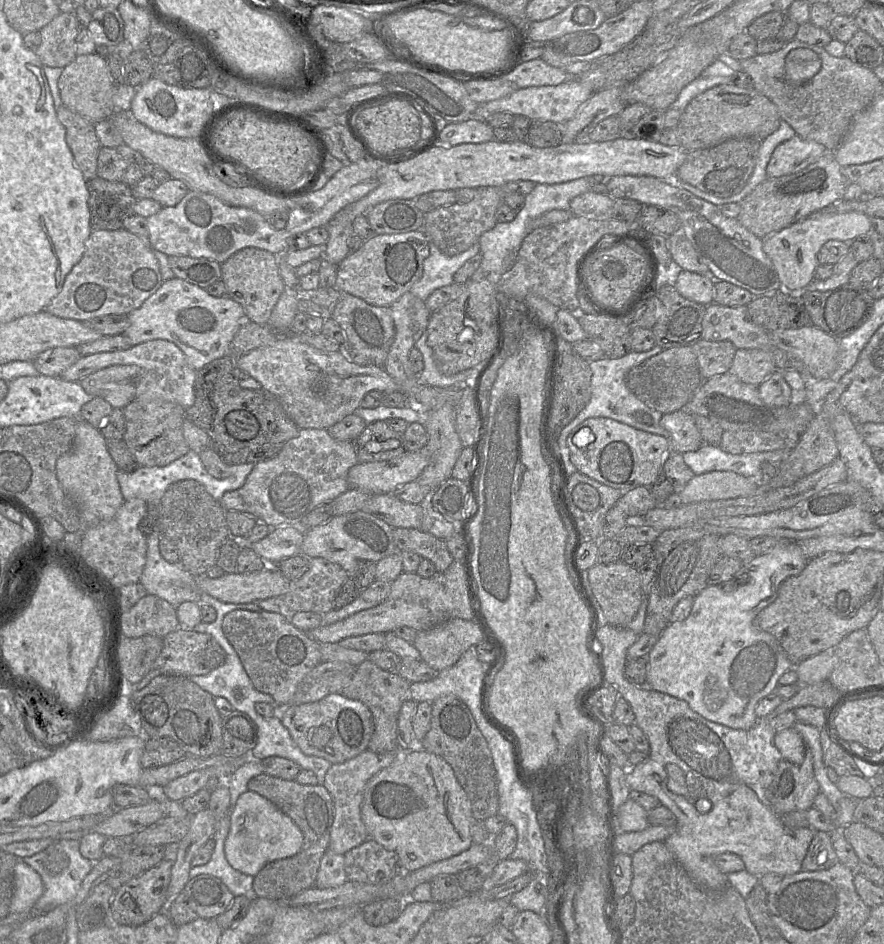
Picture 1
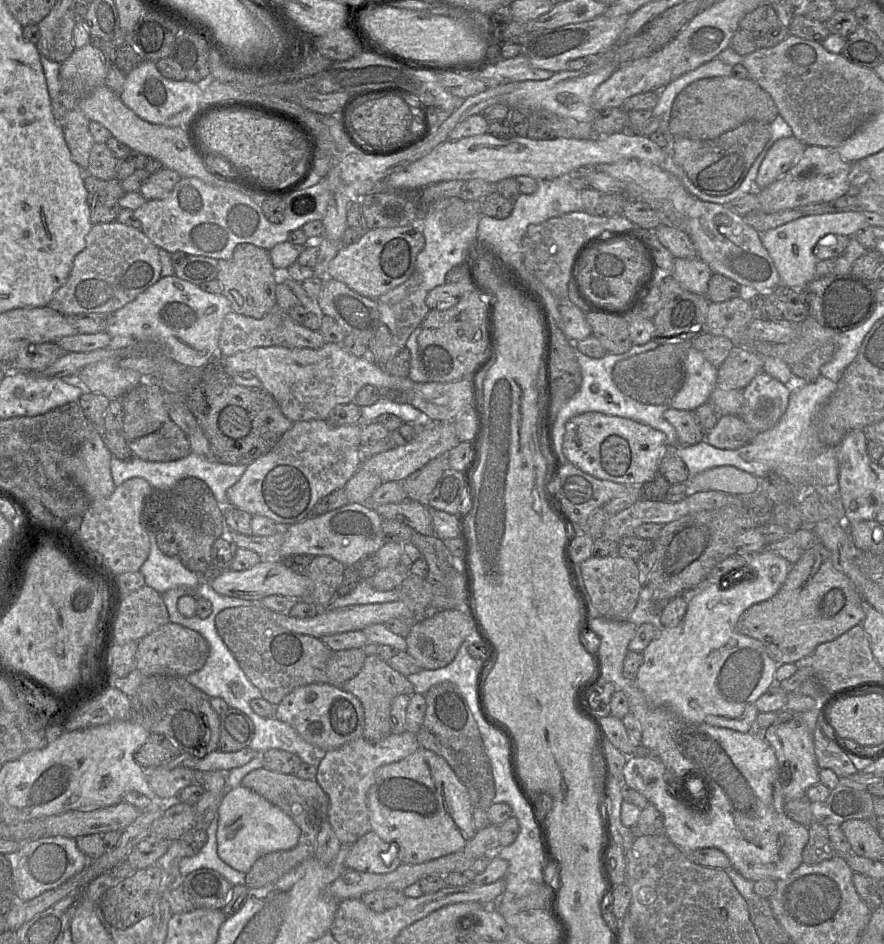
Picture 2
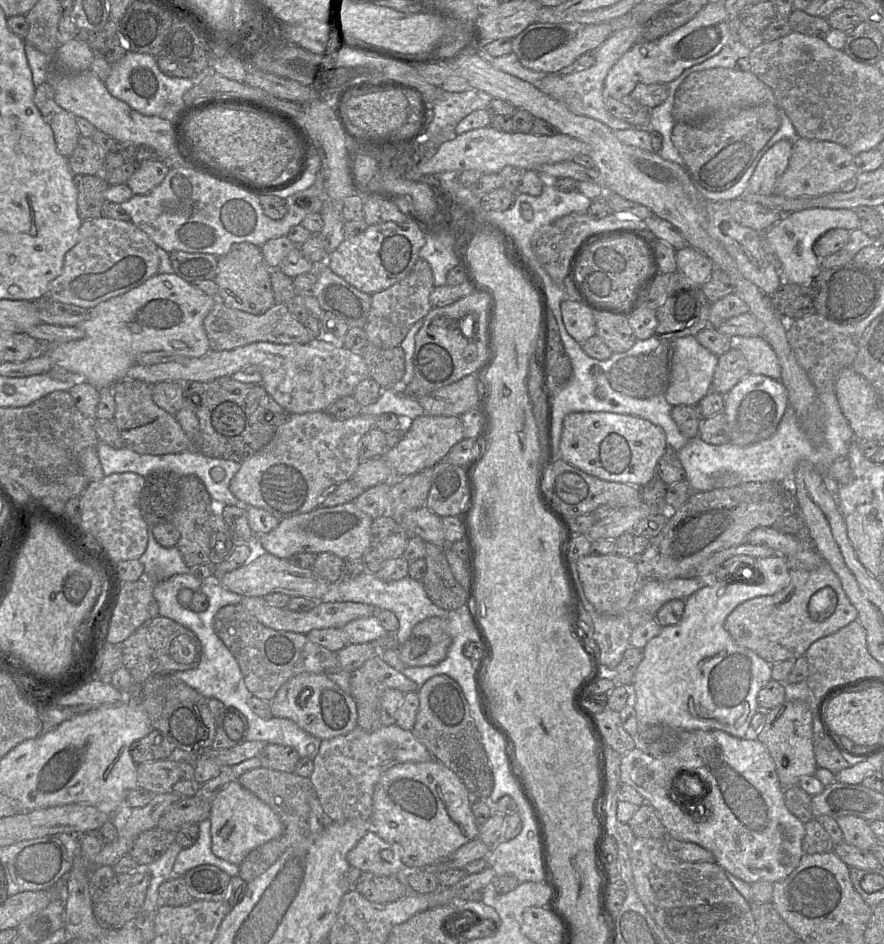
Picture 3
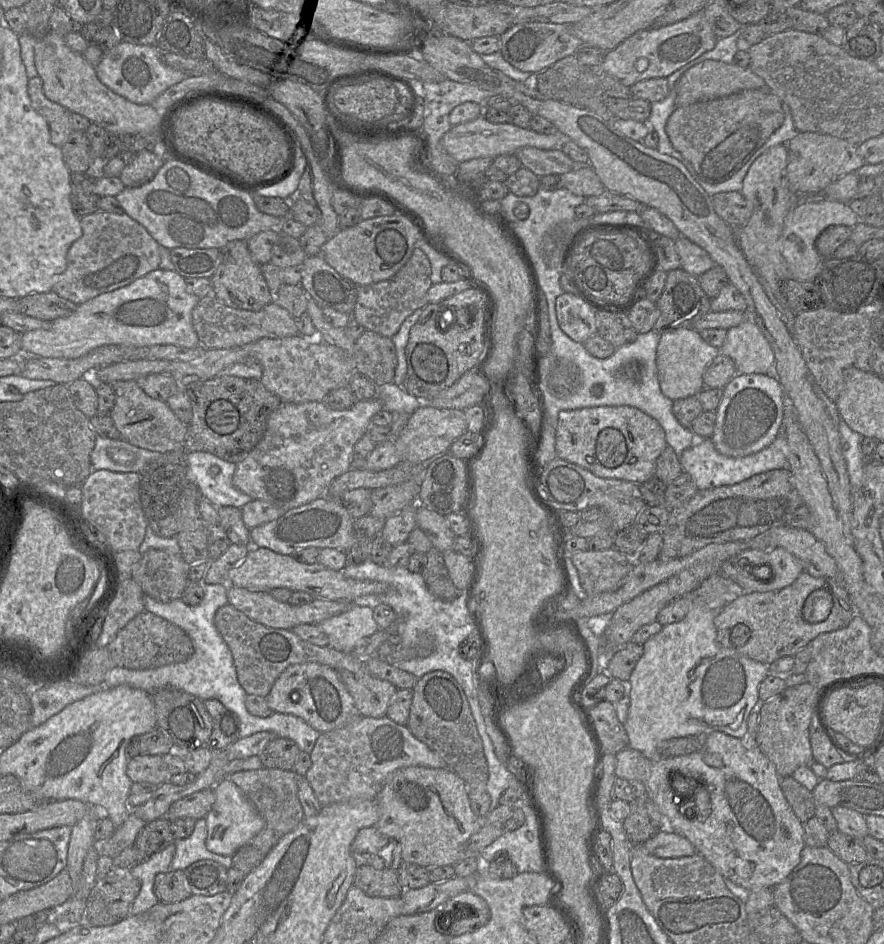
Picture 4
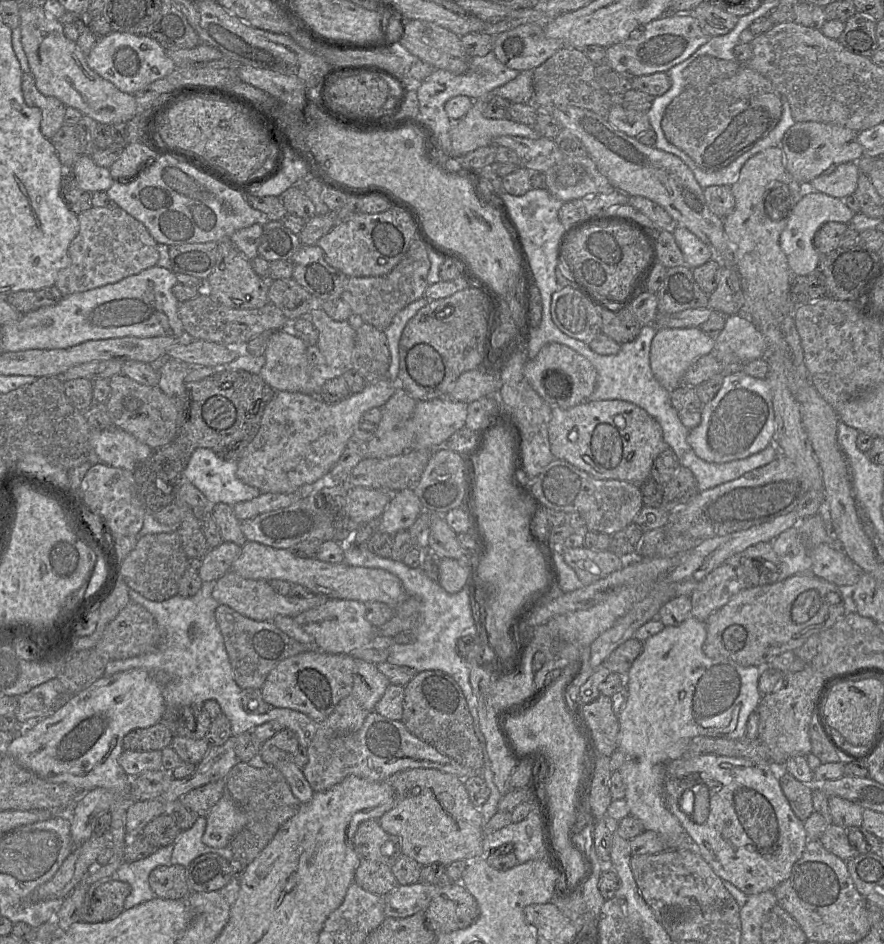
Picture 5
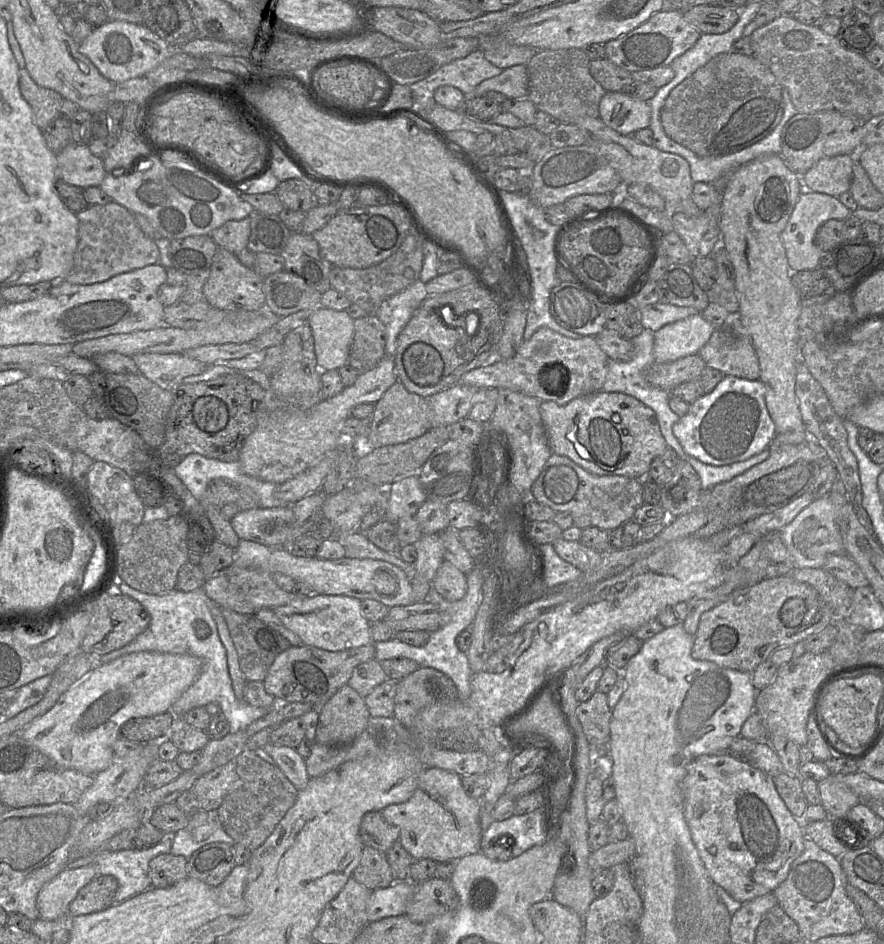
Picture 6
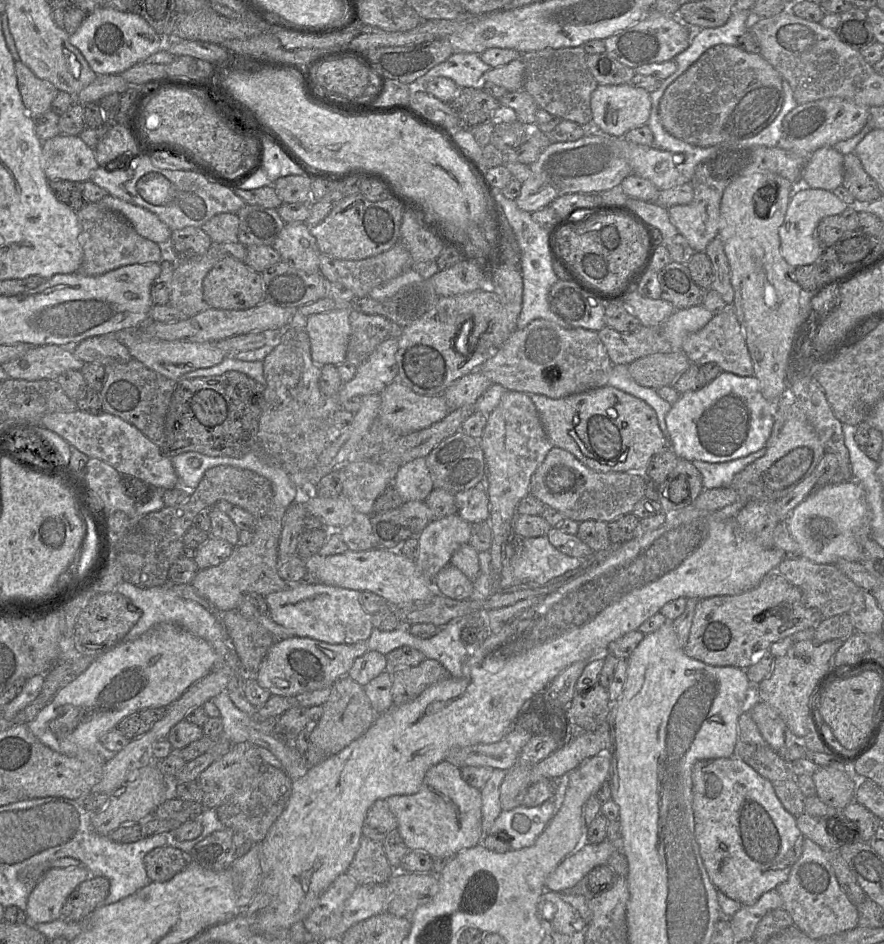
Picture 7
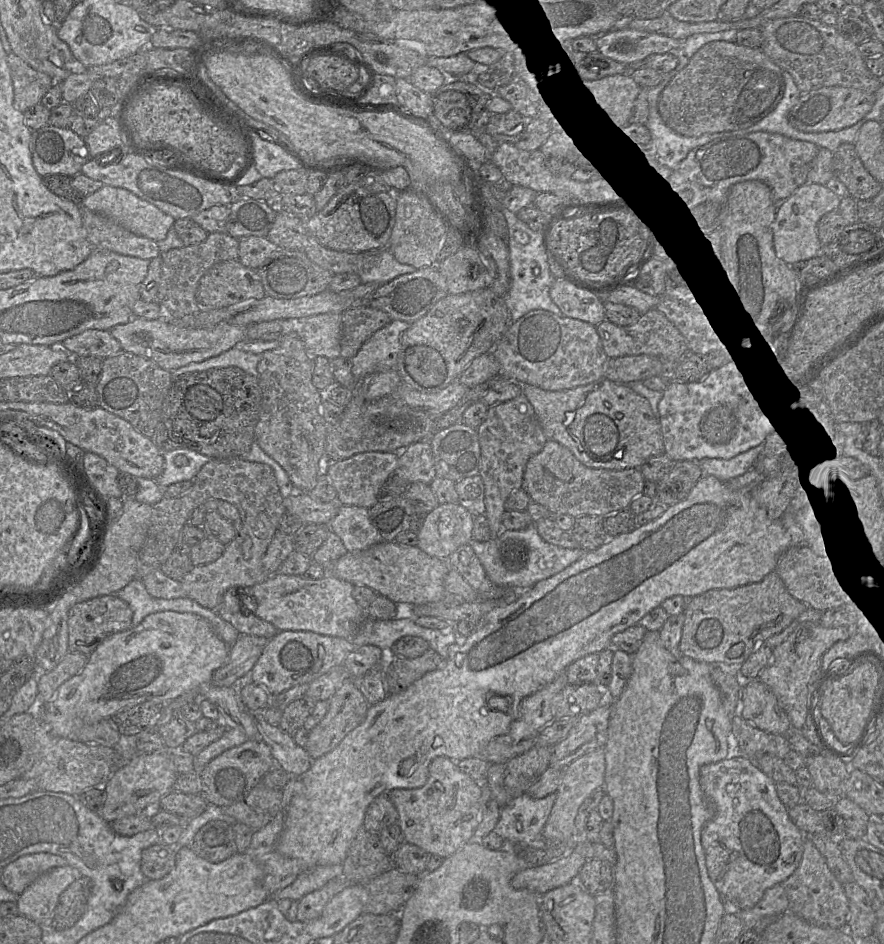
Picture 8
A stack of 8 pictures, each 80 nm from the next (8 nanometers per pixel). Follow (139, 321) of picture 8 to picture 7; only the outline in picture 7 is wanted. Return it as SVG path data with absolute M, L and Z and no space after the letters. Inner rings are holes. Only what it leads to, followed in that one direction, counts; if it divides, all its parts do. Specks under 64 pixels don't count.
M150 339L134 342L132 345L128 346L128 349L132 358L139 360L151 370L177 381L181 379L184 374L195 369L208 368L220 363L227 353L218 348L216 342L217 341L189 342Z

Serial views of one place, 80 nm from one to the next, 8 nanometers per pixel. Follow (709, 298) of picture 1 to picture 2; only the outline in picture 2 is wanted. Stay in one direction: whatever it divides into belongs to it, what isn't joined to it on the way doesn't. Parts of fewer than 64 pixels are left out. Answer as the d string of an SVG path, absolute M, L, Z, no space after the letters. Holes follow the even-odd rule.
M700 258L674 259L673 277L686 290L706 295L713 272Z

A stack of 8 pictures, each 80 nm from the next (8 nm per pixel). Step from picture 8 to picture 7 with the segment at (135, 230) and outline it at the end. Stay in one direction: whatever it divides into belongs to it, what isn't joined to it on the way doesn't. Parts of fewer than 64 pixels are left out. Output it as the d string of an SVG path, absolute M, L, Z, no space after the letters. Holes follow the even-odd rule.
M111 194L102 198L98 205L122 215L142 237L157 244L171 237L171 229L151 211L121 200Z

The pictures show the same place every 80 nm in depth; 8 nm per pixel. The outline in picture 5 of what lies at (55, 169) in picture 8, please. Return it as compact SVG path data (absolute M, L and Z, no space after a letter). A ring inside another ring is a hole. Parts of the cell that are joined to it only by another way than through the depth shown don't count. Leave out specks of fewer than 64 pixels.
M87 154L80 155L73 166L66 170L74 175L81 189L90 193L106 192L114 182L109 169L95 164Z

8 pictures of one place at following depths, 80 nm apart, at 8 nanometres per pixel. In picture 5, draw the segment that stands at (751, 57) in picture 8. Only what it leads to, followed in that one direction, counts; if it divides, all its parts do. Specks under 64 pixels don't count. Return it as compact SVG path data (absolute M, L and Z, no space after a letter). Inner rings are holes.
M741 64L735 75L706 88L686 87L667 106L661 127L667 140L690 156L697 166L715 172L766 138L781 115L781 95L771 81Z

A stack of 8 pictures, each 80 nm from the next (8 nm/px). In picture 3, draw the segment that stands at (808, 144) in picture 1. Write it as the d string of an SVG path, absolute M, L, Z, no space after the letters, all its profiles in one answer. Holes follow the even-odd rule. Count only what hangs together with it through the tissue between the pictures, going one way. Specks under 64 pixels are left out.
M782 139L769 148L749 181L748 192L760 195L774 194L778 180L789 165L791 154L791 140Z

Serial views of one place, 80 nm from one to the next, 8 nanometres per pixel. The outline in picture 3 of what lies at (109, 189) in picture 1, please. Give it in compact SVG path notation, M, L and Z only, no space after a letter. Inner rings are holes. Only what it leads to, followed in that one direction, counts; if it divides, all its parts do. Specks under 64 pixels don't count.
M74 175L77 188L77 211L80 219L90 220L103 216L105 192L109 183L102 175Z

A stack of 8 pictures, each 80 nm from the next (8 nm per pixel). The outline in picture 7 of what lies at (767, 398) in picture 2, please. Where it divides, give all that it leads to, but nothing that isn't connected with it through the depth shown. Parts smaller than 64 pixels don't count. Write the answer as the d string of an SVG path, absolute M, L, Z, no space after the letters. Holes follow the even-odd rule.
M723 371L704 387L683 393L665 418L669 447L679 459L729 462L763 448L773 429L774 406L763 396L758 379Z

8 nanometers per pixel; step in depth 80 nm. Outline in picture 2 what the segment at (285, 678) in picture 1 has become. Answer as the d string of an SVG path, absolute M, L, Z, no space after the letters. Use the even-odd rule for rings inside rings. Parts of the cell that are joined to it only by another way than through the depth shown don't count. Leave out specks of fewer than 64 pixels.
M260 602L253 606L226 608L217 614L215 626L245 675L261 692L262 698L276 706L300 686L326 683L326 664L332 651L320 639L278 626L272 613Z

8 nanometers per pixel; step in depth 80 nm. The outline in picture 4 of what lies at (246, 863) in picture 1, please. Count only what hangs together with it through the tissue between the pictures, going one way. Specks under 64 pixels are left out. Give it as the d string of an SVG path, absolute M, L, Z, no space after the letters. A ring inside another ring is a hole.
M223 778L214 786L215 801L206 815L206 847L223 856L233 856L252 840L265 826L265 821L243 792L229 779Z

